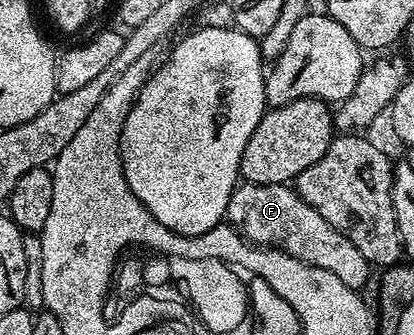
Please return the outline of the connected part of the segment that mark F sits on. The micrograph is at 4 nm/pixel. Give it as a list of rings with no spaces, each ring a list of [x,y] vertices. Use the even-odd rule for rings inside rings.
[[[239,182],[228,201],[225,222],[247,243],[283,251],[316,269],[328,269],[328,273],[335,275],[353,291],[361,292],[362,286],[370,279],[372,265],[364,253],[360,253],[360,249],[356,249],[356,245],[344,237],[344,233],[332,229],[332,225],[328,225],[328,221],[324,221],[316,209],[298,196],[293,186]]]

